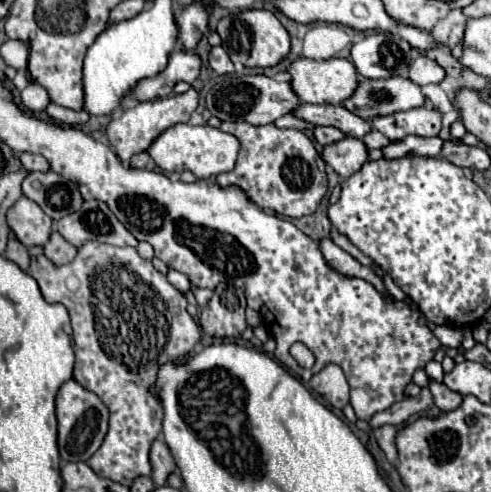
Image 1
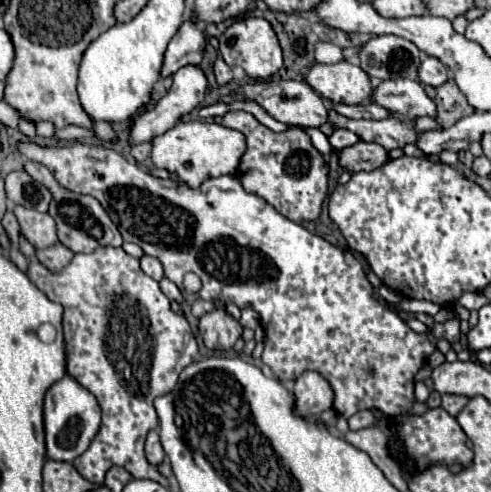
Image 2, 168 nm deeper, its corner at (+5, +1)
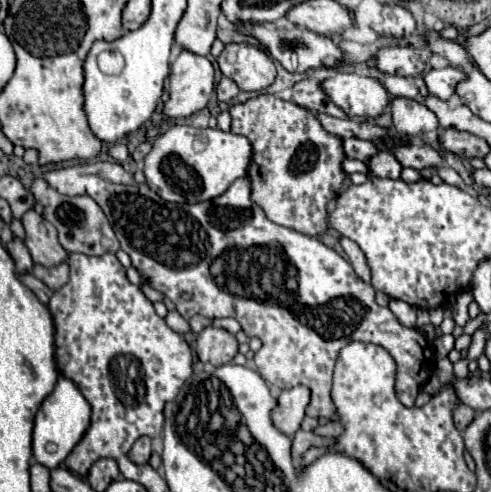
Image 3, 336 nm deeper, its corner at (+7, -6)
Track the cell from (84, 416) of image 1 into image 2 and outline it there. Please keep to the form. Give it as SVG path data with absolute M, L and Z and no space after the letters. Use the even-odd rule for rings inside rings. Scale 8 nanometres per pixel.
M70 375L56 381L44 399L44 433L46 433L46 455L54 461L74 461L80 457L100 427L100 409L96 397L78 385Z

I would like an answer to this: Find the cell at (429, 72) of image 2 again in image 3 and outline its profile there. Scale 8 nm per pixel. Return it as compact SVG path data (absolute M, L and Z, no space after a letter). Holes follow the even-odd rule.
M452 66L424 72L424 82L426 82L428 92L442 98L442 100L446 100L454 94L454 88L460 80L464 80L464 72L460 72Z

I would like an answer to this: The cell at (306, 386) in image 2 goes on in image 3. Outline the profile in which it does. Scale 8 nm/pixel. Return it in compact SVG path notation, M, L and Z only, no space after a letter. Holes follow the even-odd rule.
M294 386L290 390L284 390L278 396L278 406L272 410L272 422L274 426L294 436L300 430L302 420L306 418L306 408L310 404L310 390L306 386Z

